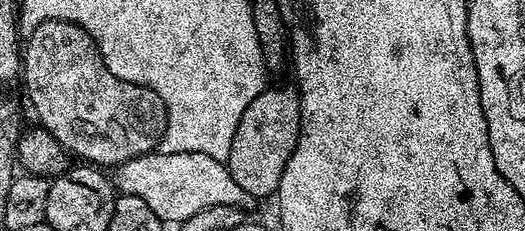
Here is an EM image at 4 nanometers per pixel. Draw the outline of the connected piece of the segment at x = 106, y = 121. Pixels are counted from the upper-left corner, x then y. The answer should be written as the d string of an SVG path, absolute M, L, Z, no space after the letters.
M46 20L38 24L33 31L26 37L25 47L22 49L22 83L27 83L27 96L31 99L31 104L35 107L35 116L38 123L49 134L53 134L53 138L64 152L72 157L80 156L80 161L86 162L91 166L104 166L103 164L112 164L118 166L127 160L132 160L138 156L144 156L147 152L154 152L158 149L159 142L163 138L163 133L167 131L167 107L165 102L161 102L161 98L153 90L142 88L139 84L130 84L121 78L117 78L113 74L109 74L109 70L105 66L102 54L97 50L94 40L84 28L79 28L76 24L69 23L68 20Z

